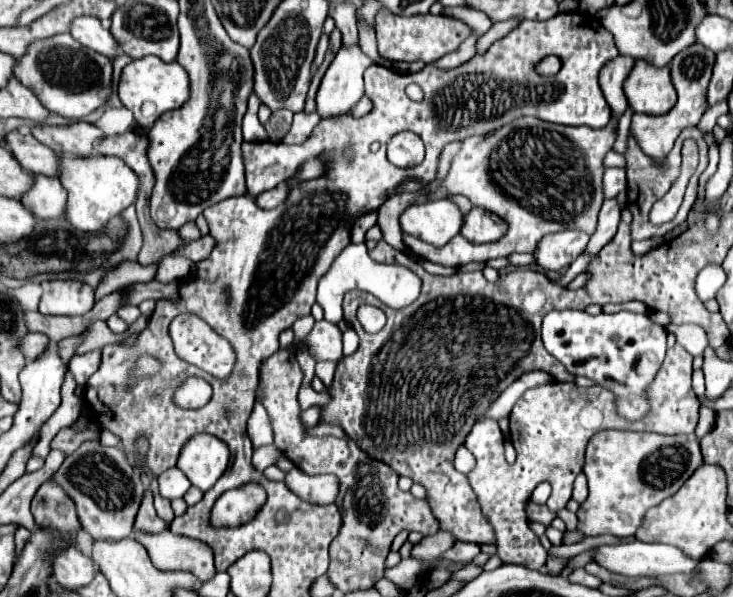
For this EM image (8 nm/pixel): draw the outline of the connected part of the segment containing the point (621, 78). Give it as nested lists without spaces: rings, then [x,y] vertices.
[[[617,57],[601,69],[601,91],[611,107],[611,115],[617,121],[627,109],[627,97],[623,93],[623,83],[629,77],[635,61],[631,57]]]

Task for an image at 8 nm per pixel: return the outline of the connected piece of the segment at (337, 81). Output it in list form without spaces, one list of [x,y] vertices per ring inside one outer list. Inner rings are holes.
[[[343,45],[339,49],[317,91],[317,111],[321,117],[349,113],[363,97],[363,71],[371,63],[359,45]]]

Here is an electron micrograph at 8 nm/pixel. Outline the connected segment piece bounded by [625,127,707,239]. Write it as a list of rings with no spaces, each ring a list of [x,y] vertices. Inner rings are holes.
[[[687,127],[687,129],[679,135],[679,139],[677,139],[677,143],[675,143],[675,147],[673,147],[673,151],[671,151],[671,155],[665,157],[661,163],[655,161],[653,157],[649,159],[649,157],[639,149],[639,145],[629,137],[629,151],[627,151],[627,157],[625,157],[625,159],[627,159],[627,167],[625,167],[625,169],[627,169],[627,207],[629,207],[629,211],[633,213],[631,239],[663,237],[665,233],[669,233],[669,231],[673,231],[675,227],[679,227],[679,225],[687,219],[689,209],[693,207],[693,201],[695,201],[695,197],[697,197],[697,181],[699,181],[699,175],[701,175],[701,173],[705,171],[705,167],[707,167],[707,143],[705,143],[705,135],[703,135],[697,127]],[[685,139],[693,139],[693,141],[697,143],[697,147],[699,147],[699,167],[697,167],[697,171],[693,173],[693,177],[691,177],[691,181],[689,181],[689,185],[687,185],[685,201],[683,201],[677,217],[675,217],[673,221],[665,223],[665,225],[655,227],[655,225],[651,225],[649,219],[647,219],[649,209],[651,209],[653,201],[659,201],[659,199],[669,191],[671,183],[677,179],[677,175],[679,175],[679,163],[681,163],[681,145],[683,145]]]

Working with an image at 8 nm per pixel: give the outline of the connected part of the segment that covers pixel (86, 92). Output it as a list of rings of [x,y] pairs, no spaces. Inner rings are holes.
[[[61,33],[57,37],[49,37],[43,41],[35,41],[27,53],[19,59],[17,63],[17,71],[15,77],[29,89],[33,89],[33,93],[41,99],[41,103],[51,111],[57,113],[61,117],[67,119],[81,119],[89,113],[93,113],[95,109],[99,109],[101,105],[107,103],[109,95],[111,95],[111,61],[105,55],[99,55],[87,47],[83,47],[79,41],[75,41],[69,33]]]

